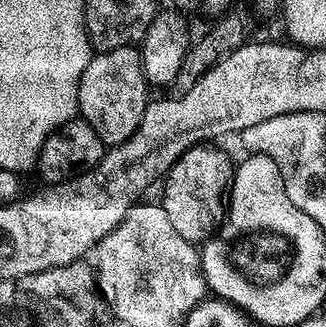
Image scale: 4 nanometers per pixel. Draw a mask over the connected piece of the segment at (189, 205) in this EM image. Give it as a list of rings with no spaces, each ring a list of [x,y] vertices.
[[[214,144],[194,145],[173,163],[163,185],[161,204],[169,223],[173,223],[177,235],[192,243],[204,240],[220,224],[225,213],[225,198],[233,176],[233,161]]]

